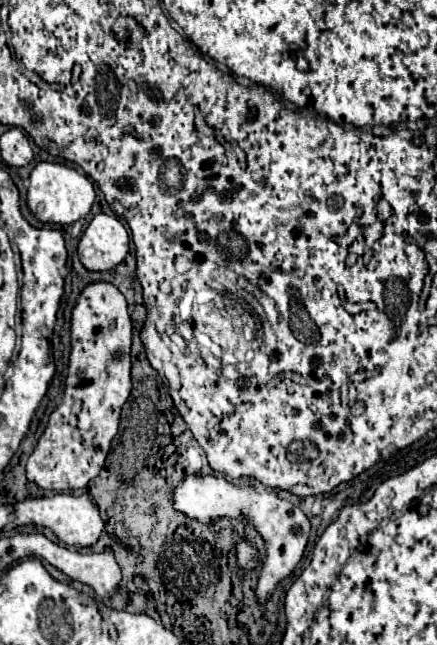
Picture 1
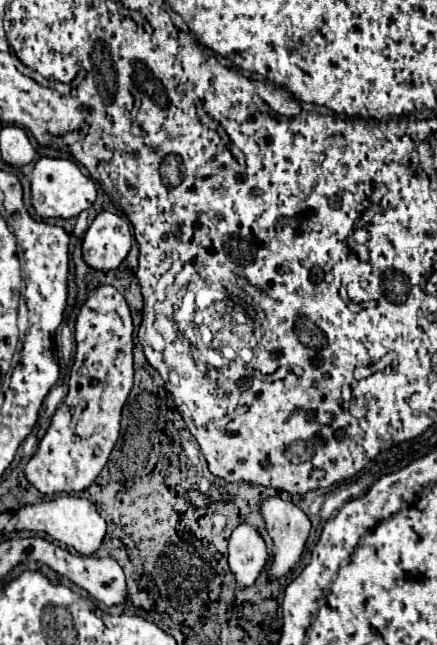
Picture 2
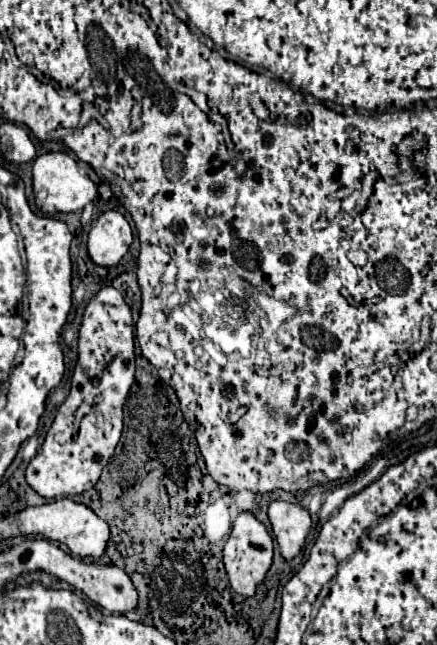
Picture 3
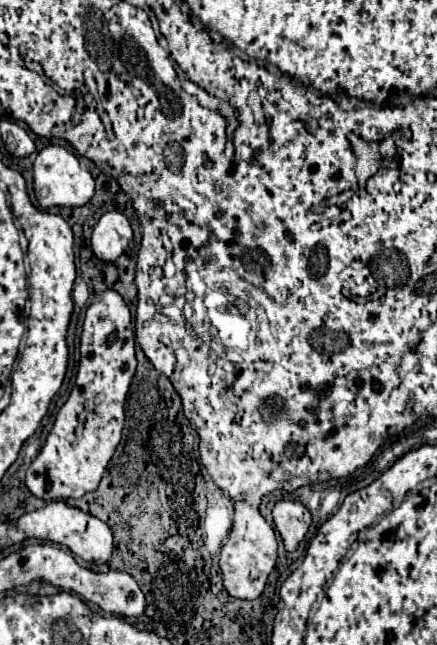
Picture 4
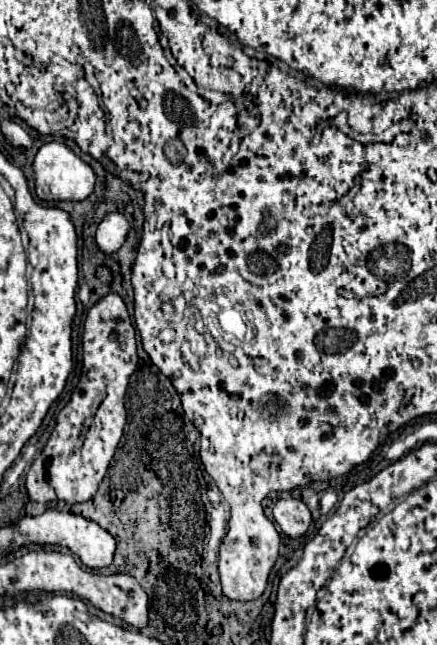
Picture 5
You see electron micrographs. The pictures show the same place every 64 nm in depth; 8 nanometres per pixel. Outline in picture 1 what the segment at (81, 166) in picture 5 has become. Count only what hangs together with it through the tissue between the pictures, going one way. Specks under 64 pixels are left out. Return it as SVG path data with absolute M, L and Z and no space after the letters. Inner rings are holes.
M40 162L34 166L30 174L30 186L28 186L26 200L28 200L30 212L40 222L56 222L56 224L68 226L90 212L94 198L96 198L94 184L84 174L80 174L78 170L62 162Z

